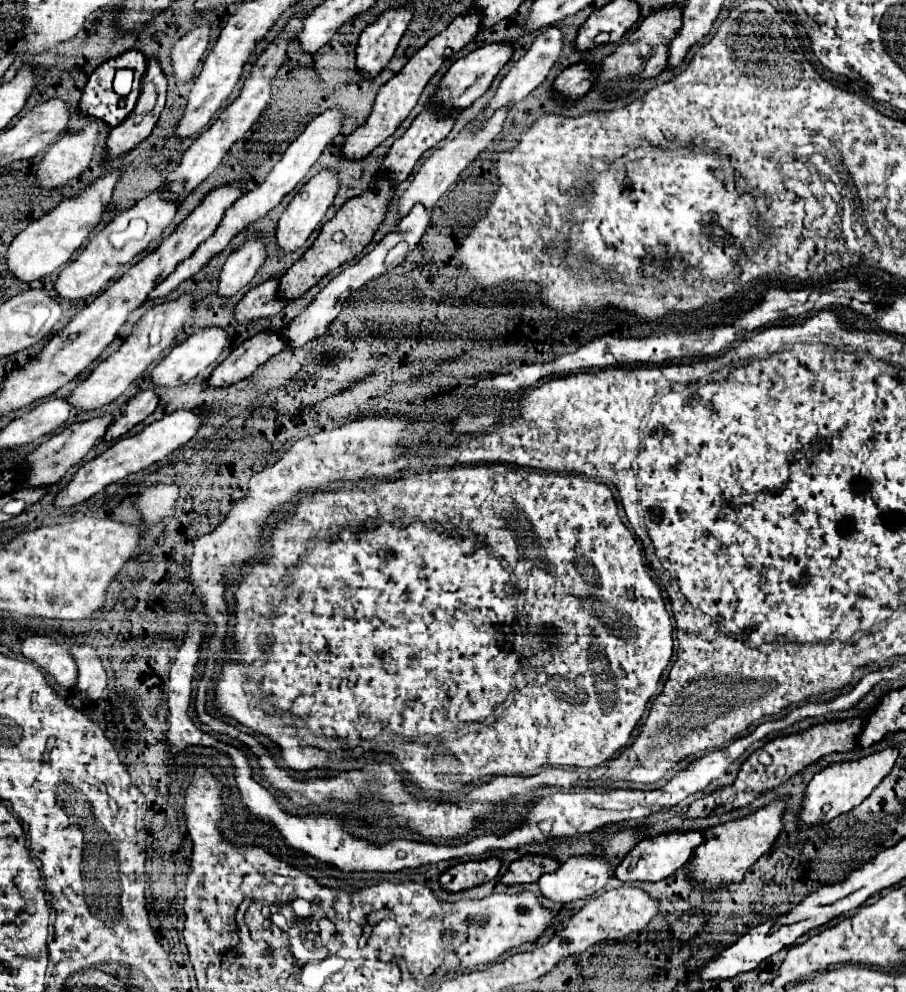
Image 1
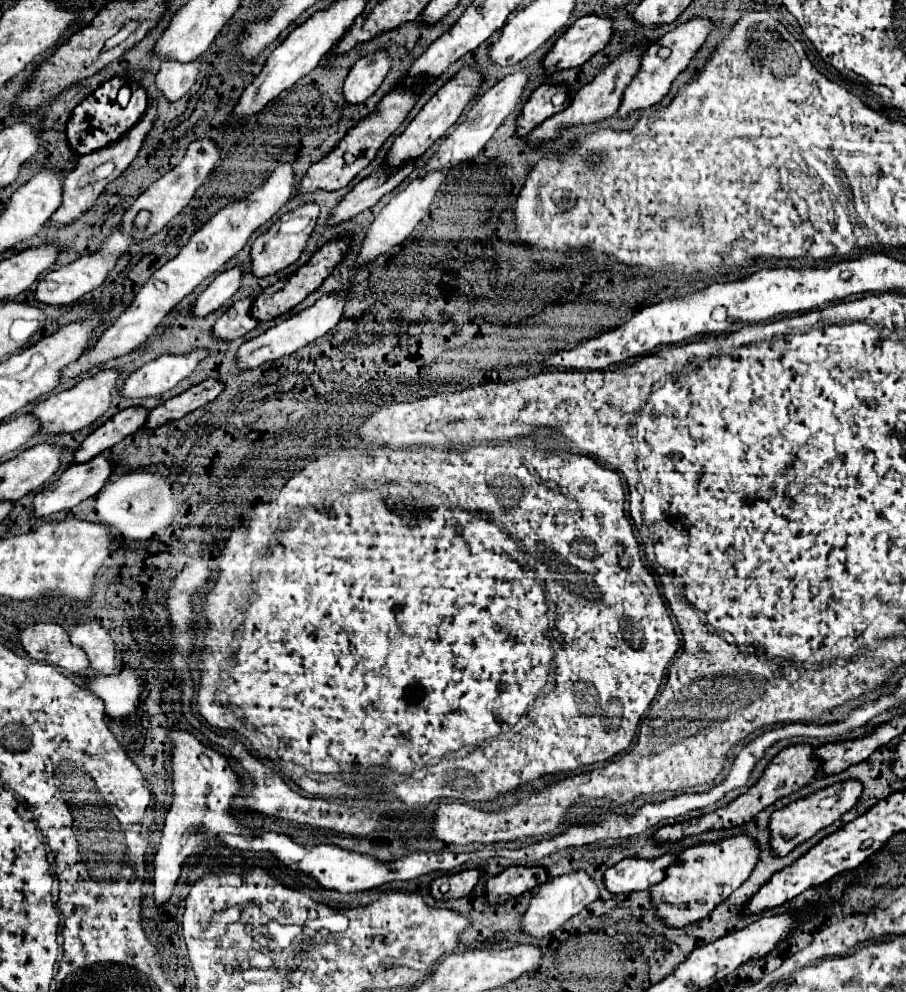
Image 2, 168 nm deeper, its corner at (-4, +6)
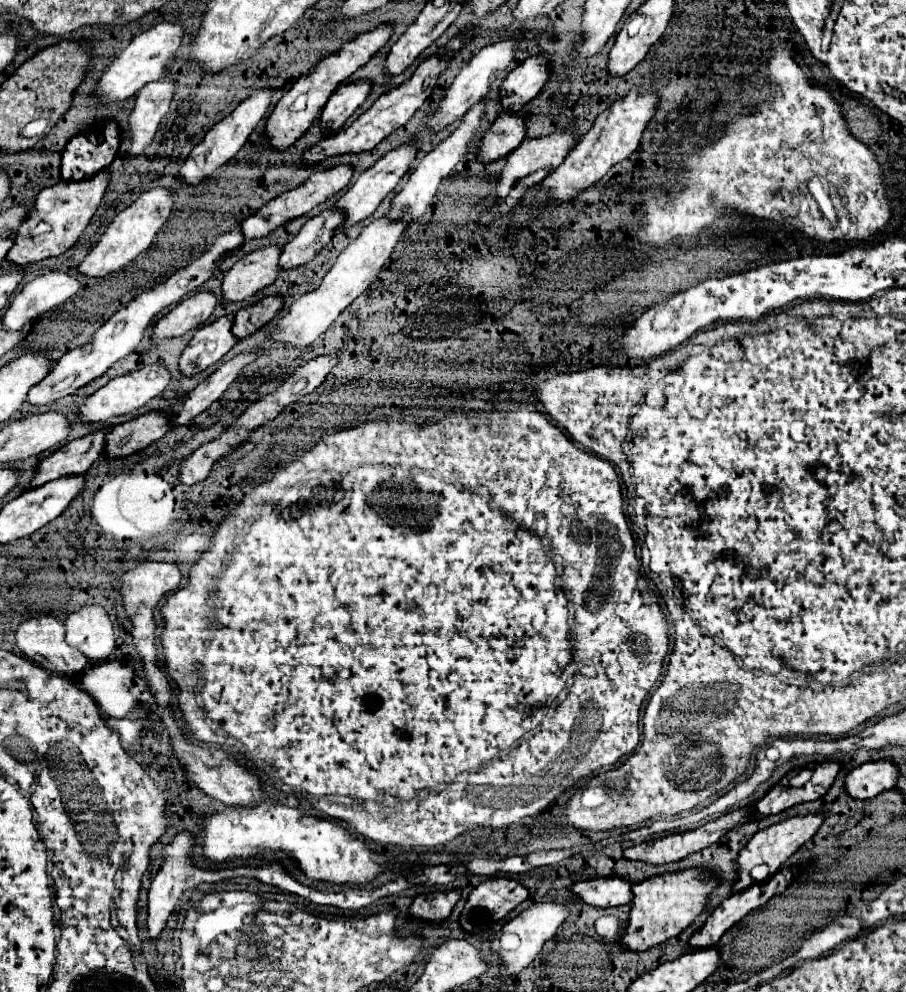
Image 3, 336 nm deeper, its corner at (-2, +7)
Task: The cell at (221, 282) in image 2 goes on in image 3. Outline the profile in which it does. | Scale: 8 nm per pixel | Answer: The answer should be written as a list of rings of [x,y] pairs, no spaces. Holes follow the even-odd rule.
[[[199,292],[191,298],[185,298],[155,324],[155,332],[153,332],[155,344],[153,346],[157,346],[165,338],[183,336],[185,332],[203,326],[207,318],[213,314],[215,306],[217,306],[215,292]]]

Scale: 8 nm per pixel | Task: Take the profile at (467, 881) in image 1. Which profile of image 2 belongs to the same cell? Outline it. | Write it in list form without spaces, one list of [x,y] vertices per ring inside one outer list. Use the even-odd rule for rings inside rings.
[[[467,869],[457,875],[451,875],[451,877],[437,877],[429,885],[429,891],[437,901],[461,899],[473,891],[479,877],[481,877],[481,871],[477,871],[477,869]]]

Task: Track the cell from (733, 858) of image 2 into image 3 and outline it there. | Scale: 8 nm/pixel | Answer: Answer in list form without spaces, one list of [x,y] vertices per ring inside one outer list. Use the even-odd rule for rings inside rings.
[[[691,866],[673,874],[655,874],[633,886],[633,906],[629,914],[629,926],[621,936],[621,944],[627,950],[647,950],[673,936],[679,936],[695,918],[699,918],[711,900],[711,894],[721,886],[721,876],[713,868]]]

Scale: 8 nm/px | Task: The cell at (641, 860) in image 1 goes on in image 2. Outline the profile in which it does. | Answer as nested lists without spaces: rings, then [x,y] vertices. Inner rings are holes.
[[[665,855],[659,859],[623,859],[605,871],[605,887],[613,895],[629,895],[633,891],[645,891],[651,885],[663,881],[663,869],[675,863],[677,855]]]

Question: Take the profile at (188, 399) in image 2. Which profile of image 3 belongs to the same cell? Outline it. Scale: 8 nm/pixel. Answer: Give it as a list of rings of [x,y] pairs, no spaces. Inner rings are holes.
[[[151,410],[145,412],[129,422],[123,422],[115,426],[107,434],[107,444],[105,444],[105,454],[107,456],[129,456],[133,452],[139,452],[165,436],[169,428],[169,412],[167,410]]]

